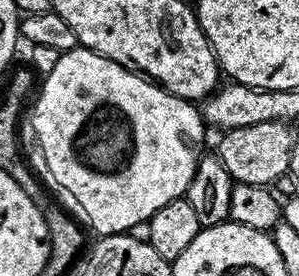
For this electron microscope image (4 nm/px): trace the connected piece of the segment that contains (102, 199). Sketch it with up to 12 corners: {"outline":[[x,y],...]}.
{"outline":[[84,48],[33,134],[98,235],[188,191],[194,103]]}

